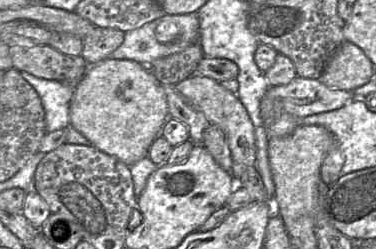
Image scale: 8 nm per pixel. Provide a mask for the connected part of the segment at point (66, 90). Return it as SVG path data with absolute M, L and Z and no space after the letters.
M20 71L20 74L36 90L41 99L45 111L46 132L71 126L69 109L75 86L39 78L26 71Z

